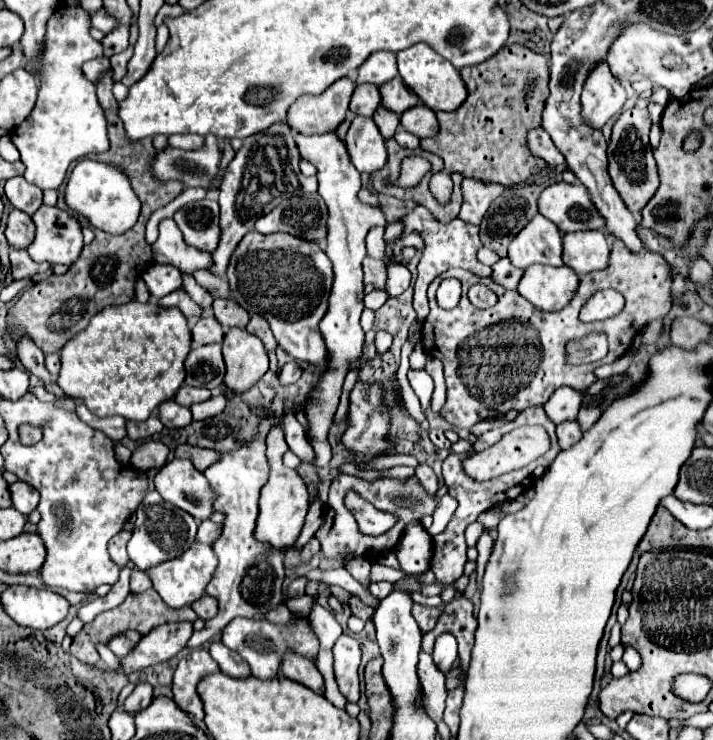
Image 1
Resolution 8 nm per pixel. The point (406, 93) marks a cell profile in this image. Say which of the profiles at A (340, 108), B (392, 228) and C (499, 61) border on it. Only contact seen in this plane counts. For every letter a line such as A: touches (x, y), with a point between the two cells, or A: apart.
A: apart
B: apart
C: apart

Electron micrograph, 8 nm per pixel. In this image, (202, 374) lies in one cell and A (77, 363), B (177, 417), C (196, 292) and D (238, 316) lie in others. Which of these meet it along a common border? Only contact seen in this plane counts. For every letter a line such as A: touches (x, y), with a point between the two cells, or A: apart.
A: touches (184, 365)
B: apart
C: apart
D: apart

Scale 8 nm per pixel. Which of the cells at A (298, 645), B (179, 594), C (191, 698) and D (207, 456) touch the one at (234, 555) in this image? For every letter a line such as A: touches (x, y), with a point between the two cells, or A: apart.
A: touches (240, 616)
B: touches (213, 570)
C: touches (193, 648)
D: touches (213, 464)

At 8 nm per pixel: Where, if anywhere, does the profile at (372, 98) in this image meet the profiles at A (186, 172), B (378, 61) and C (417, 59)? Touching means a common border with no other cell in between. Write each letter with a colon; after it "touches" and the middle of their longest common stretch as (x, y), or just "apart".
A: apart
B: touches (368, 83)
C: apart

